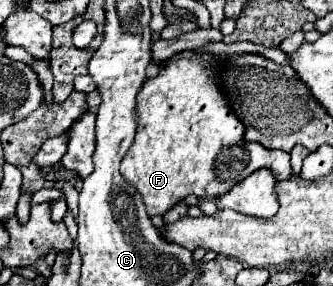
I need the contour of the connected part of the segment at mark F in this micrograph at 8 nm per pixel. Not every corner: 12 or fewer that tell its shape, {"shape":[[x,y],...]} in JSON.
{"shape":[[171,57],[137,95],[121,175],[149,217],[215,201],[289,153],[243,141],[219,57]]}

